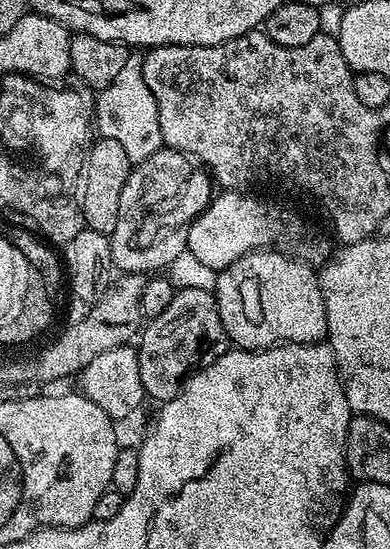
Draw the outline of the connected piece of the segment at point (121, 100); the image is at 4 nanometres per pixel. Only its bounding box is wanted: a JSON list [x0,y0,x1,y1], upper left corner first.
[93,57,164,164]

